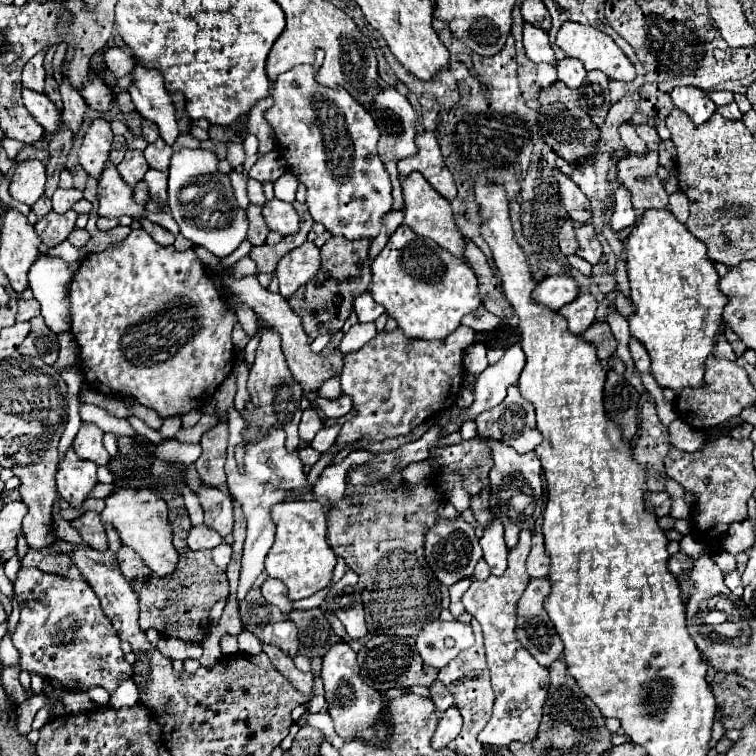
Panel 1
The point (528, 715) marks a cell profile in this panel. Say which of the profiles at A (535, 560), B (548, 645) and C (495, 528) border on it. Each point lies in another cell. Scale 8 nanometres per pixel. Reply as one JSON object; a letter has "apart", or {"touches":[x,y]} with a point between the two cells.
{"A":{"touches":[527,556]},"B":{"touches":[516,635]},"C":{"touches":[506,567]}}

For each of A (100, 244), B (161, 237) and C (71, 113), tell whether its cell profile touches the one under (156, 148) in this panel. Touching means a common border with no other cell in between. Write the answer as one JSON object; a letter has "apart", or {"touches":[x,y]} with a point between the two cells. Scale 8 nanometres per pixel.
{"A":"apart","B":"apart","C":"apart"}

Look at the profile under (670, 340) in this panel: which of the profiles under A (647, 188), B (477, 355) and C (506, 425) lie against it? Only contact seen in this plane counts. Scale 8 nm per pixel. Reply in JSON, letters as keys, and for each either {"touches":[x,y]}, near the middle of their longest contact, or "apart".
{"A":{"touches":[653,208]},"B":"apart","C":"apart"}

